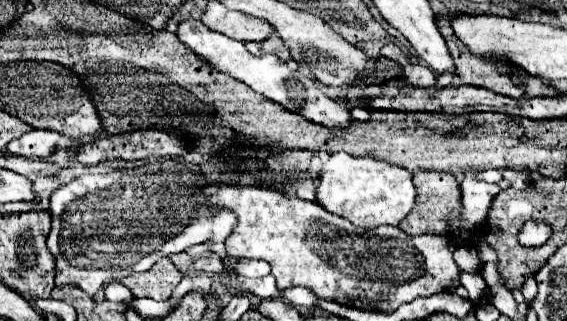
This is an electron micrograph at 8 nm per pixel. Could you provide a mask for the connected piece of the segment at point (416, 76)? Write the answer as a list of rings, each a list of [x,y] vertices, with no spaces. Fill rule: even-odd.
[[[406,64],[402,66],[402,72],[398,76],[402,82],[406,82],[412,88],[430,88],[436,84],[436,76],[430,68],[420,64]]]

